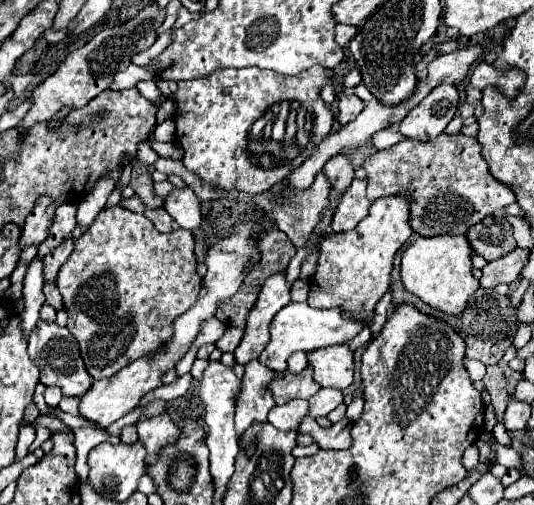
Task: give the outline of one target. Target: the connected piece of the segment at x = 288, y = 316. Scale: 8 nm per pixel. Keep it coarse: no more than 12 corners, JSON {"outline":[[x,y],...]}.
{"outline":[[289,302],[259,362],[283,372],[297,350],[345,344],[363,324]]}

